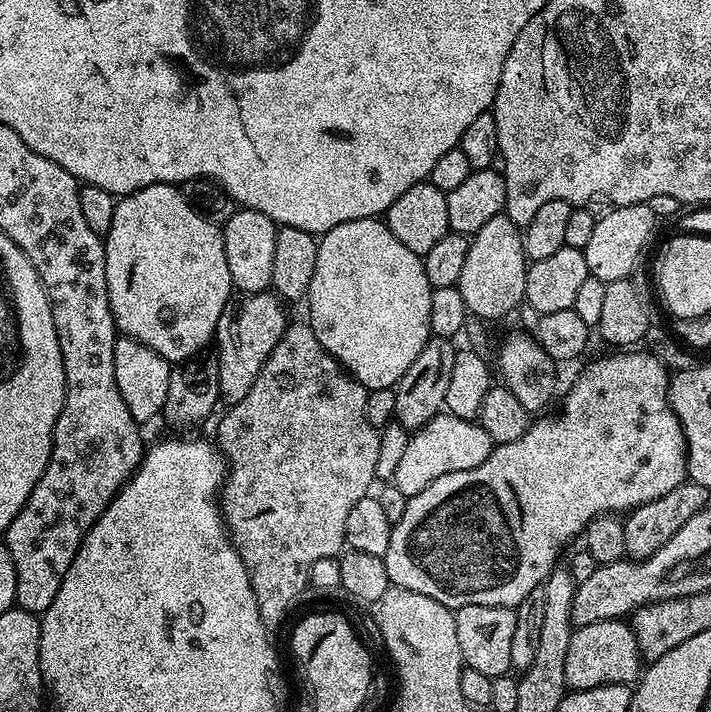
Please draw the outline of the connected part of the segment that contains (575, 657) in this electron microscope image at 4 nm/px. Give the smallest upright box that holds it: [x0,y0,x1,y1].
[564,620,642,690]

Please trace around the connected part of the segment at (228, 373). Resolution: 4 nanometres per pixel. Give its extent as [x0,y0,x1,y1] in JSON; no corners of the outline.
[214,291,290,405]

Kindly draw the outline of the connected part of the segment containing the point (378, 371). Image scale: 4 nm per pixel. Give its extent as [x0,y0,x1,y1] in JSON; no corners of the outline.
[306,218,433,390]

